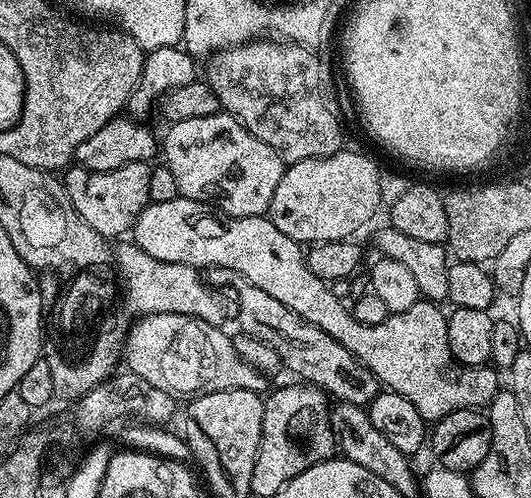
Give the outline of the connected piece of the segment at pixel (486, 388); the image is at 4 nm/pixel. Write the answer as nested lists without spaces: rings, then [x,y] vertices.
[[[180,195],[171,202],[150,202],[139,214],[136,224],[131,229],[131,236],[144,252],[151,254],[151,258],[159,258],[163,262],[190,264],[198,270],[226,268],[241,275],[249,284],[259,286],[259,290],[267,290],[267,294],[271,294],[271,298],[278,302],[283,302],[287,310],[295,310],[295,314],[311,322],[311,326],[317,326],[319,330],[323,330],[323,334],[331,334],[331,338],[335,338],[339,346],[346,348],[359,363],[371,370],[378,385],[395,394],[403,394],[403,398],[407,398],[407,402],[411,402],[411,406],[419,410],[426,422],[441,420],[447,414],[455,414],[455,410],[488,409],[499,391],[496,376],[498,373],[492,367],[460,364],[451,354],[447,346],[447,316],[444,311],[441,313],[437,309],[440,307],[436,303],[422,298],[415,302],[415,306],[392,313],[383,322],[360,324],[353,317],[347,304],[344,304],[346,301],[338,298],[326,281],[311,274],[302,245],[287,238],[287,234],[283,234],[283,230],[279,230],[279,226],[275,226],[273,221],[265,216],[214,214],[210,205]]]

